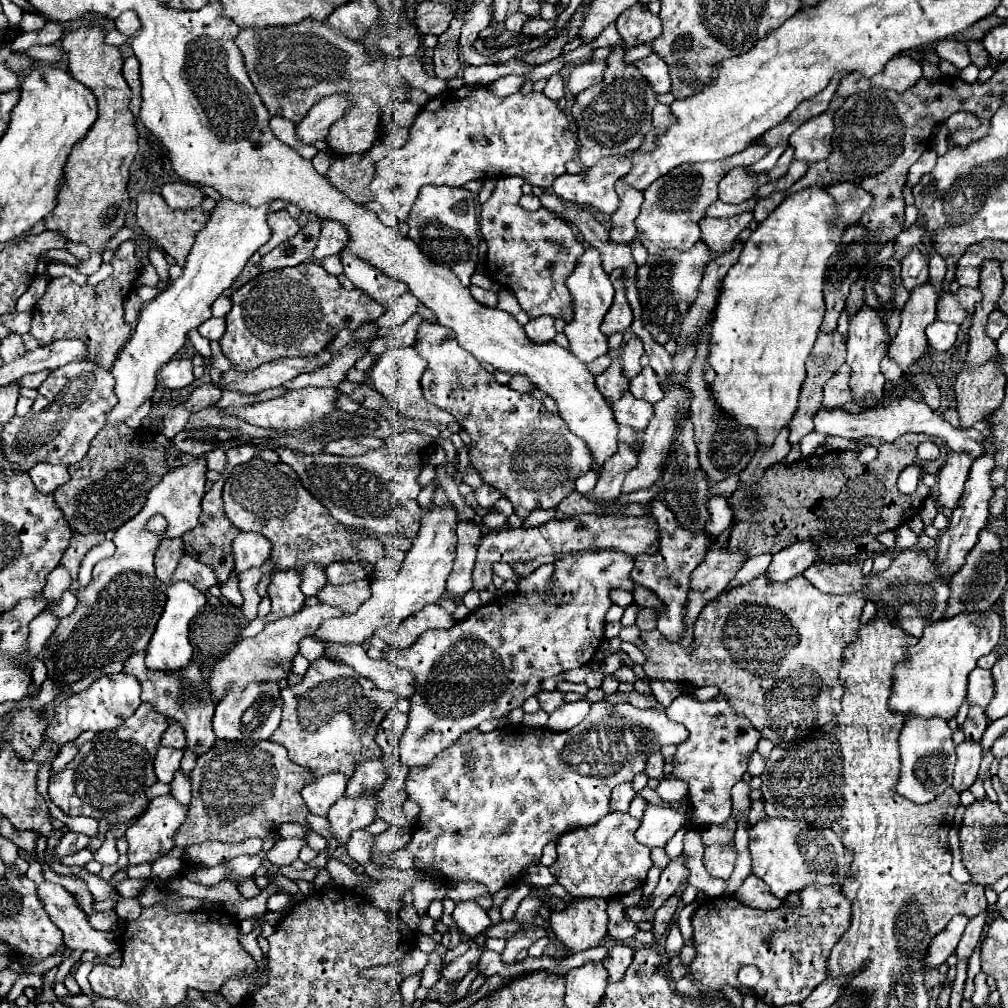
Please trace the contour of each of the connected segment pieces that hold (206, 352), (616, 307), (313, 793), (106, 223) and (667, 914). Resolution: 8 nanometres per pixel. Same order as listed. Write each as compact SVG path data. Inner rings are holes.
M192 329L192 331L188 333L188 339L190 339L190 343L194 345L194 349L196 349L198 355L202 355L204 359L210 359L210 341L204 339L204 337L198 333L198 329Z
M616 269L612 275L612 285L616 289L616 297L614 297L614 303L610 307L610 311L606 313L604 321L602 321L602 331L606 335L612 335L614 331L624 331L632 319L634 319L634 313L632 313L632 307L626 299L626 285L624 285L624 271L622 269Z
M340 771L322 775L302 789L302 799L306 801L308 809L314 815L326 817L328 809L344 795L346 783L348 783L348 777Z
M96 21L84 23L74 31L68 31L62 39L62 51L68 55L70 73L80 83L90 87L98 101L98 119L80 143L74 145L68 163L64 167L68 187L60 193L54 211L44 219L48 229L62 231L68 241L84 241L92 249L88 261L80 261L78 271L92 275L98 271L102 259L102 245L124 227L124 219L130 211L130 195L126 191L130 179L130 163L138 153L138 131L134 127L134 115L128 107L130 87L122 77L122 55L118 47L108 45L106 29Z
M684 881L682 887L680 887L680 891L678 891L676 895L672 895L672 897L656 911L656 917L654 917L654 929L652 929L652 933L654 933L656 939L660 939L660 937L664 935L664 931L668 929L668 925L670 925L672 919L676 917L676 909L678 909L678 905L680 905L680 897L682 897L682 893L684 893L684 889L686 889L688 885L690 885L690 883Z

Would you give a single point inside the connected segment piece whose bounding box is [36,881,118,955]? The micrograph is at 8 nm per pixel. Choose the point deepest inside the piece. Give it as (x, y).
(78, 934)

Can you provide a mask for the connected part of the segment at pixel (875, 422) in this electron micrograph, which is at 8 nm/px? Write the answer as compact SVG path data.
M904 397L904 399L896 399L880 409L870 409L870 411L864 411L862 415L848 415L840 409L836 411L818 411L814 417L812 417L812 423L814 423L814 433L822 433L822 435L828 435L828 437L834 437L834 435L840 435L840 437L846 437L846 439L862 439L862 437L878 437L878 439L884 439L884 441L894 441L896 437L904 435L904 433L926 433L926 435L932 435L932 437L940 437L952 451L968 451L972 457L980 455L980 439L982 439L982 433L976 431L974 427L970 429L956 429L952 427L948 421L944 421L938 413L934 413L926 403L922 401L914 401L910 397Z

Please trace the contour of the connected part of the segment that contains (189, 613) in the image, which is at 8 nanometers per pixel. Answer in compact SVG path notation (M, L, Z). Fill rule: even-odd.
M174 581L172 585L168 585L166 591L166 605L162 611L162 617L156 625L156 631L148 643L146 649L146 667L150 669L162 669L162 671L176 671L182 669L190 663L192 659L192 645L188 641L188 633L190 633L190 621L202 611L202 607L206 605L206 595L202 591L198 591L192 583L186 581Z

